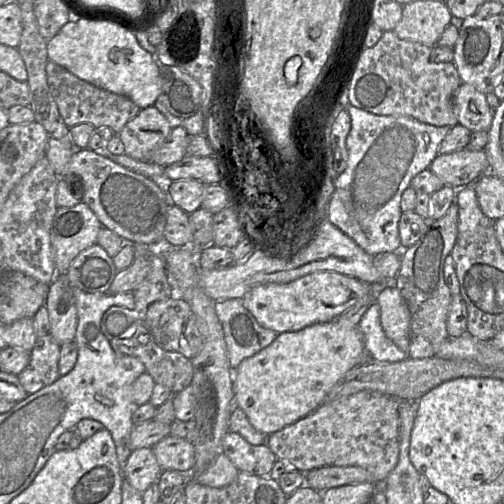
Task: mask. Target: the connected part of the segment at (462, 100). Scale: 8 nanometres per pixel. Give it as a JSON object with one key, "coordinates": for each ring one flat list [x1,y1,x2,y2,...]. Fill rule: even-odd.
{"coordinates":[[461,83,453,97,453,111,458,124,466,127,472,133,489,131,494,112,486,100,486,94,478,91,470,84]]}

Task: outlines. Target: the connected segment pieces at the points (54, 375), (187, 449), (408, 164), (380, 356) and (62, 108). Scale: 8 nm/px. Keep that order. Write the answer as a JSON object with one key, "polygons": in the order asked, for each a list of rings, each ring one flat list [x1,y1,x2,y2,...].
{"polygons":[[[48,333,37,337,30,352,29,367,38,373,44,386,52,384,60,377,58,370,60,348,61,345]],[[170,436,163,438,152,447,162,471,175,470,190,473,195,464,195,450,192,442]],[[347,104,351,129,346,138,347,167,334,181,335,190,328,207,329,221,353,239,367,254,375,256,383,252,401,252,399,221,402,215,400,201,412,179,429,169,438,155,438,148,453,126,433,126,412,117,401,115,380,116]],[[373,303,357,325,363,336,366,354,373,361,399,362,408,358,407,353,398,348,385,335,381,320,380,306]],[[52,61,47,62,46,76,58,111,68,128,72,128,81,123,88,123,94,128,109,127,114,131,115,135,119,135,123,127,135,118,141,110,128,97,97,88,79,79]]]}

